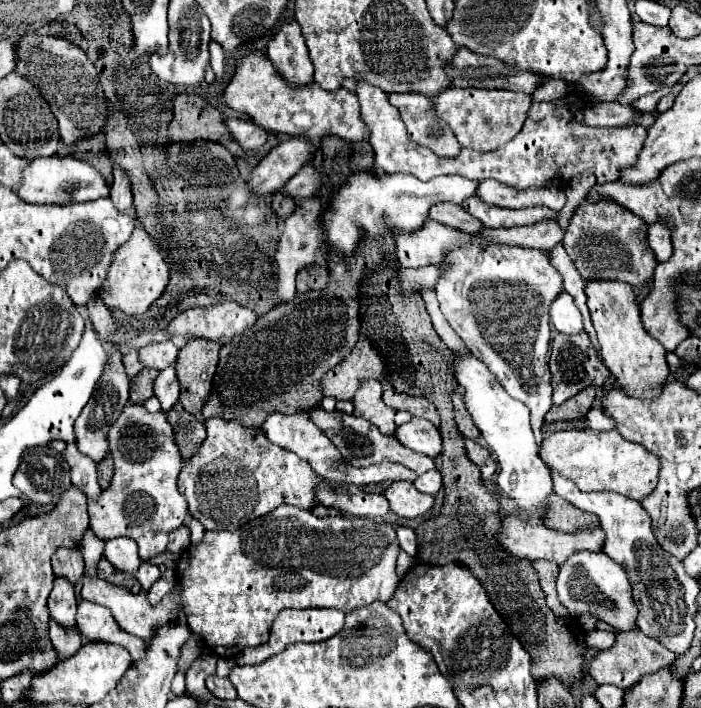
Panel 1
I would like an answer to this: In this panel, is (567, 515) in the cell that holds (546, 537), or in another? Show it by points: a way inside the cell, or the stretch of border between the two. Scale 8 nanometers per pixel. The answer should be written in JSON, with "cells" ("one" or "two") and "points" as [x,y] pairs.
{"cells":"two","points":[[545,525],[548,528],[553,528],[554,530],[559,530],[567,533],[576,533],[586,528],[599,528],[600,526]]}

